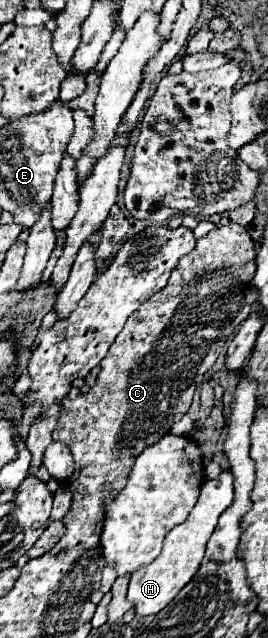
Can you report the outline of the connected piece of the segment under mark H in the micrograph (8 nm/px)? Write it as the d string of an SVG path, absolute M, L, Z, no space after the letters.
M224 470L218 478L206 480L202 484L202 490L200 490L200 496L198 496L198 502L196 502L194 510L186 518L186 522L176 526L166 536L162 554L152 564L132 572L132 578L130 578L130 584L128 584L128 600L134 604L138 616L158 614L194 578L194 574L198 572L198 566L204 558L206 542L212 536L212 530L216 528L218 516L226 510L226 506L232 502L232 498L234 498L234 492L232 492L232 474L230 474L230 470Z

